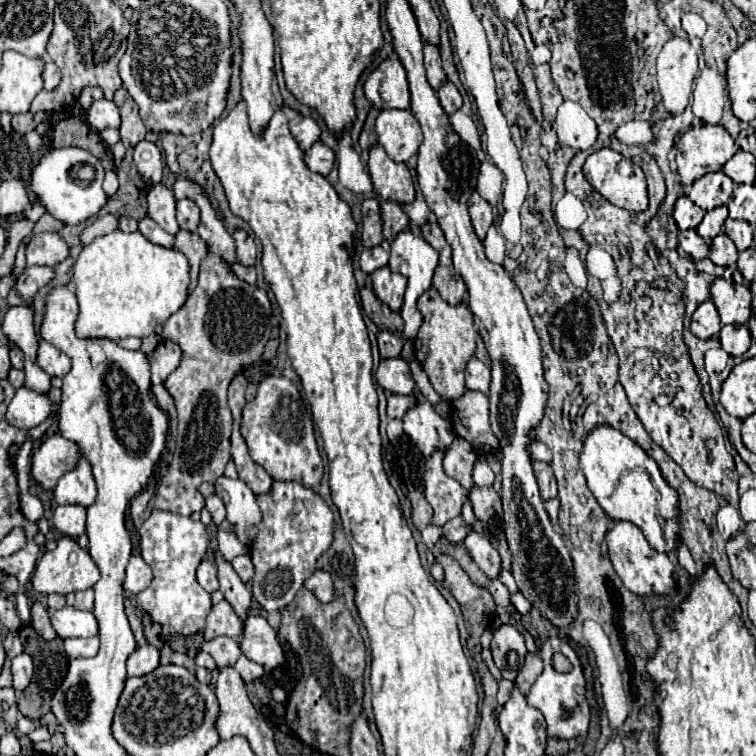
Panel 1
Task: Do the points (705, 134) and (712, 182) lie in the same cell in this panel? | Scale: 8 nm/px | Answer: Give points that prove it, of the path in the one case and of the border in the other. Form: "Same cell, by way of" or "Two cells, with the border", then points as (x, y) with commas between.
Two cells, with the border (688, 188), (694, 184), (694, 181), (697, 181), (698, 179), (700, 179), (700, 177), (703, 177), (706, 173), (712, 172)

